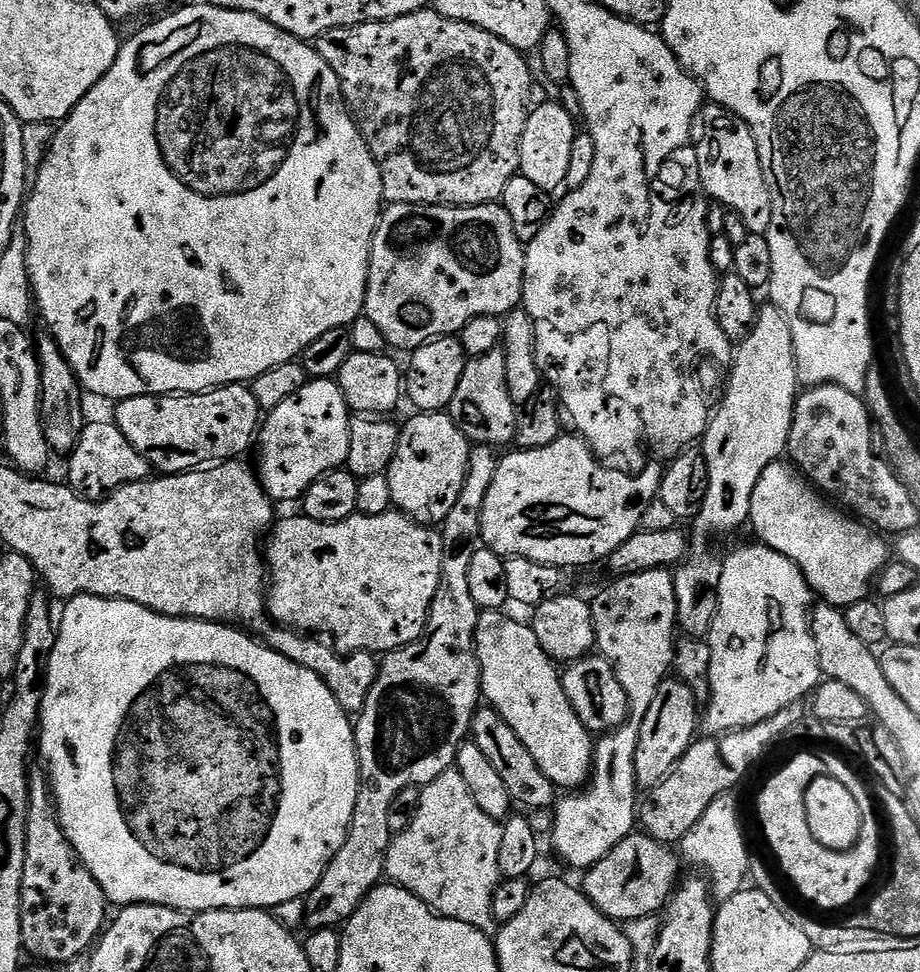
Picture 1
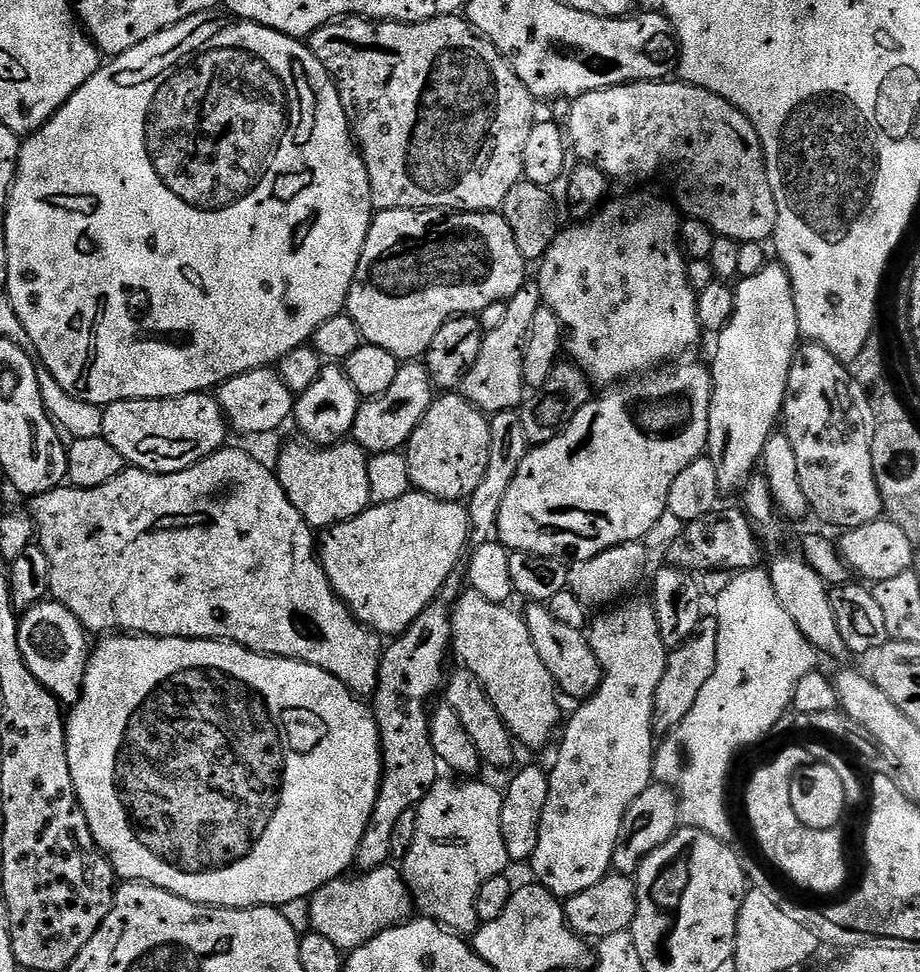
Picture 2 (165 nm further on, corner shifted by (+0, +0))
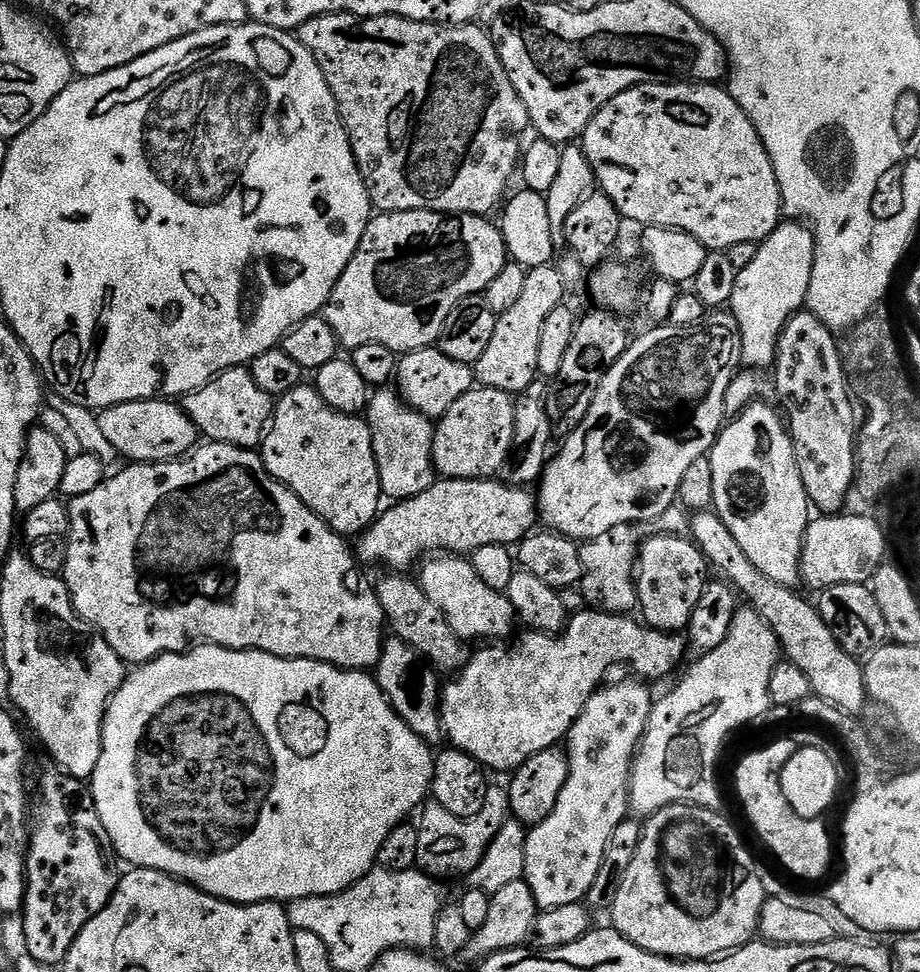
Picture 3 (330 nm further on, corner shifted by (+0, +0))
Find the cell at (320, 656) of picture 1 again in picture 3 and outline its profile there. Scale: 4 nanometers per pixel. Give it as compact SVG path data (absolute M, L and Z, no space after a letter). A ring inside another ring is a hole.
M215 442L203 446L181 459L165 460L162 464L129 463L117 476L105 478L98 490L90 490L90 494L70 501L67 505L68 549L62 579L76 613L106 638L114 654L128 666L146 664L171 652L186 652L195 644L217 644L239 652L265 652L287 660L317 660L345 670L375 669L386 639L384 611L375 591L356 593L348 585L348 575L358 565L353 549L352 552L348 549L349 541L307 508L286 485L278 483L253 449Z

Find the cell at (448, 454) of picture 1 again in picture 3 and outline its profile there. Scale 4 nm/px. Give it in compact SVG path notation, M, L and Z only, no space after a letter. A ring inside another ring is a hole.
M473 386L446 414L435 421L432 461L437 477L445 480L486 480L503 473L514 442L513 393Z

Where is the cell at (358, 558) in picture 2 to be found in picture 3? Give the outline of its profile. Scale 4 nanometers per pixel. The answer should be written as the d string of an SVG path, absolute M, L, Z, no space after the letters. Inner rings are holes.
M496 478L437 479L430 490L381 511L359 537L359 559L368 564L384 563L388 570L408 570L425 554L470 554L482 546L519 545L538 524L538 500L528 492L531 491L527 487L513 486Z

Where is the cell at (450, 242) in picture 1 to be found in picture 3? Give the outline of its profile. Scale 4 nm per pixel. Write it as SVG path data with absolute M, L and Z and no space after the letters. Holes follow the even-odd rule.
M406 210L405 212L386 212L373 215L368 221L366 230L362 234L362 242L358 242L358 250L354 258L346 266L342 278L334 286L334 290L328 299L328 305L324 308L322 315L328 319L334 334L338 338L341 349L351 350L358 346L386 346L391 352L403 354L433 347L439 341L442 330L446 326L446 318L450 318L450 310L462 302L462 298L481 295L494 282L494 278L502 271L502 266L510 263L510 257L499 227L491 224L491 219L482 216L461 216L459 214L445 214L442 212L431 212L430 210Z

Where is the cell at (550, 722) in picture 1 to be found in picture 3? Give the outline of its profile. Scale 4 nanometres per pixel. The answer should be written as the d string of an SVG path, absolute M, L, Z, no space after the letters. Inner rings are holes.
M436 554L425 559L419 568L418 582L426 598L430 598L430 602L434 602L442 614L446 614L446 622L450 622L450 630L454 630L459 640L500 642L513 635L512 627L518 624L514 606L505 593L490 590L490 586L478 578L471 559L460 554Z

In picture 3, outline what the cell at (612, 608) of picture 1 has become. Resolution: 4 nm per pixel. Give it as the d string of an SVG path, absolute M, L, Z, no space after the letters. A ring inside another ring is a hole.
M631 679L601 687L592 695L590 702L586 702L582 714L578 714L578 722L574 722L566 737L566 786L562 786L562 794L558 794L558 802L554 802L550 818L531 825L525 835L523 879L527 880L534 894L537 909L581 903L587 897L590 886L594 886L598 866L602 866L602 854L606 854L606 846L610 838L614 838L614 830L618 830L623 820L629 819L628 787L632 781L632 763L636 761L636 752L644 740L654 703L654 695L648 689L651 687L643 679Z

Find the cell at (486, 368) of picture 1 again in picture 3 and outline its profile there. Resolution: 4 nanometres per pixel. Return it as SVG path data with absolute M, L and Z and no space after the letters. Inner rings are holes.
M555 263L529 268L526 283L518 302L506 310L506 314L496 317L494 335L490 346L486 346L482 358L474 365L474 376L483 387L519 394L525 392L538 380L538 341L542 335L542 322L547 316L565 303L564 276L556 269Z

